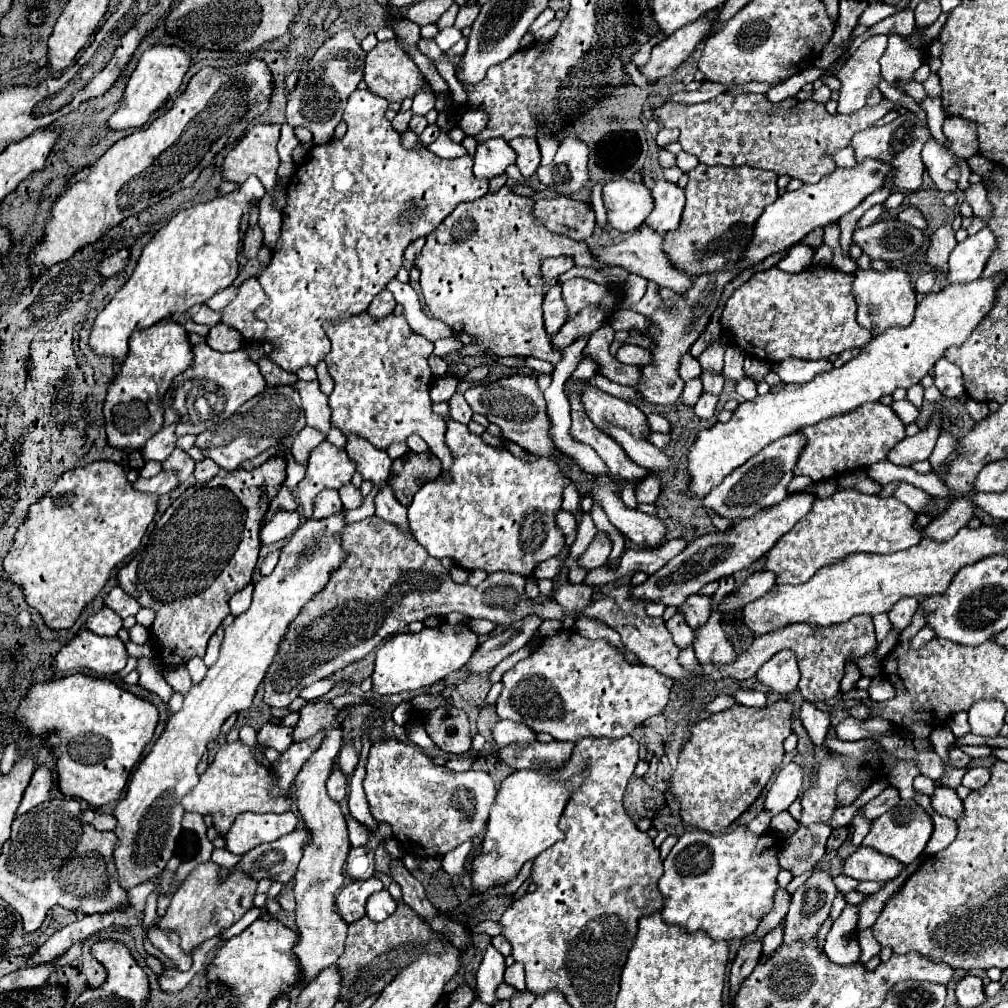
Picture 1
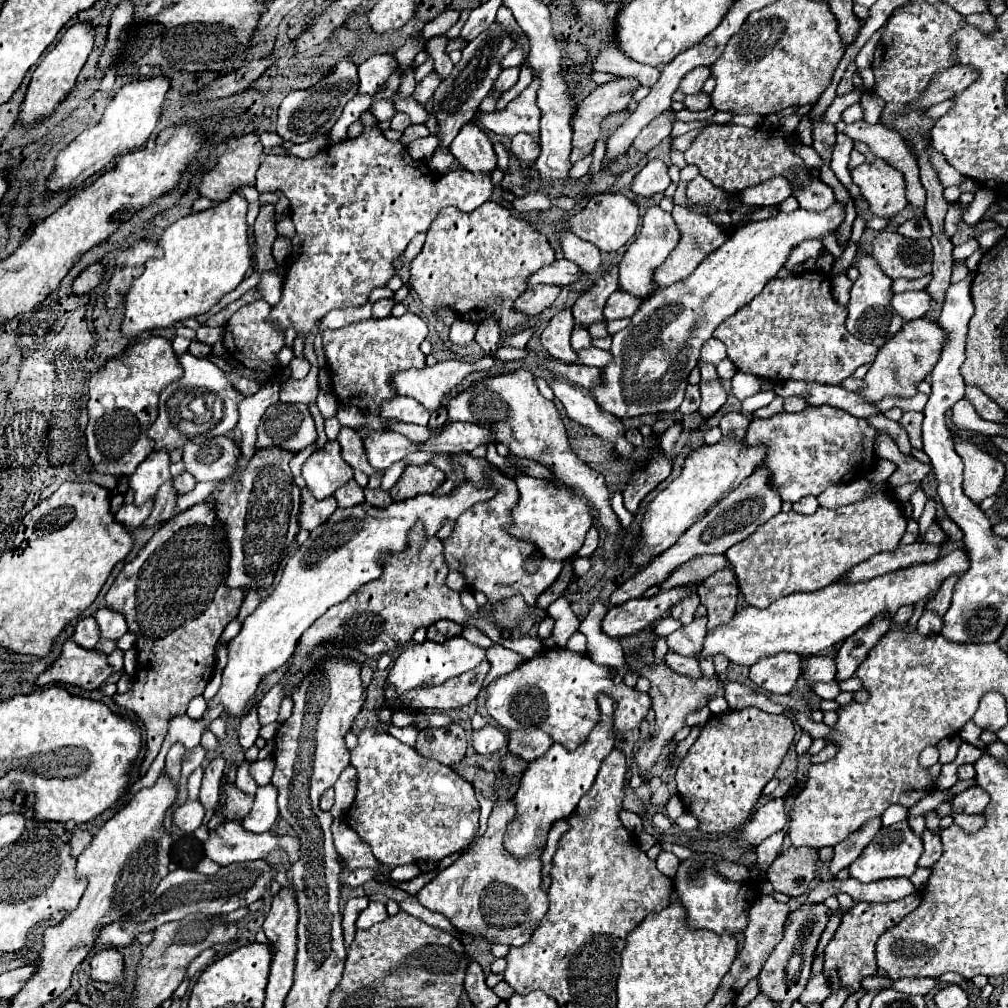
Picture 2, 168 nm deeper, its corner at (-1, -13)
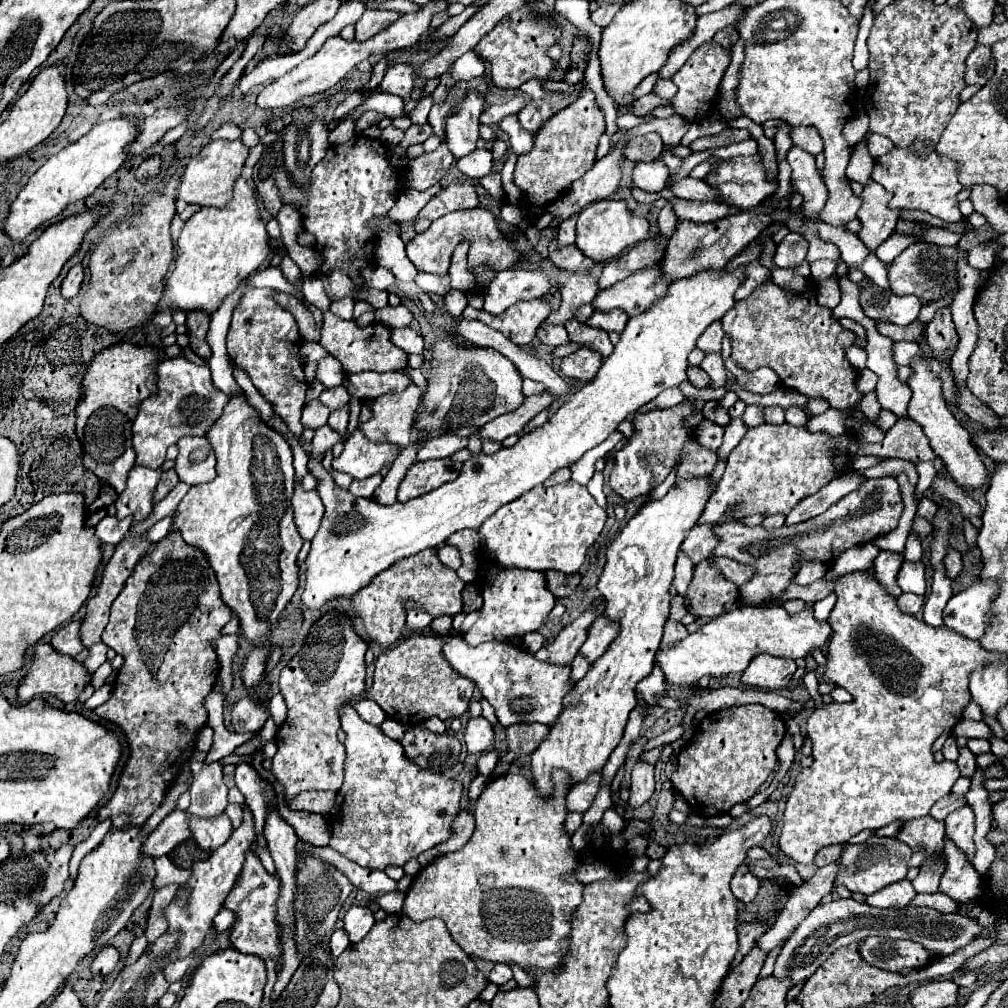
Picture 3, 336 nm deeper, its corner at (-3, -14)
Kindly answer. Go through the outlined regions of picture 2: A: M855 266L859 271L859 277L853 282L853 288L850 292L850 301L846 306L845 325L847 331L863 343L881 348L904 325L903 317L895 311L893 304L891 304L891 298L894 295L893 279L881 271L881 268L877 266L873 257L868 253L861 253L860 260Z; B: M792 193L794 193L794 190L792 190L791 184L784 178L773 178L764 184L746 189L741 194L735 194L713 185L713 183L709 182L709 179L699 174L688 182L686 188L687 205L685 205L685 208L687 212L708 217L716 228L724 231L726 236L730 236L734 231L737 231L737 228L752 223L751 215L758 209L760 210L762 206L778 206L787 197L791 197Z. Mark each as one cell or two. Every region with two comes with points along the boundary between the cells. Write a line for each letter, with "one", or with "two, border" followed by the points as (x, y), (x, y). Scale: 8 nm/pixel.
A: one
B: two, border (740, 194), (740, 198), (745, 203), (761, 206)

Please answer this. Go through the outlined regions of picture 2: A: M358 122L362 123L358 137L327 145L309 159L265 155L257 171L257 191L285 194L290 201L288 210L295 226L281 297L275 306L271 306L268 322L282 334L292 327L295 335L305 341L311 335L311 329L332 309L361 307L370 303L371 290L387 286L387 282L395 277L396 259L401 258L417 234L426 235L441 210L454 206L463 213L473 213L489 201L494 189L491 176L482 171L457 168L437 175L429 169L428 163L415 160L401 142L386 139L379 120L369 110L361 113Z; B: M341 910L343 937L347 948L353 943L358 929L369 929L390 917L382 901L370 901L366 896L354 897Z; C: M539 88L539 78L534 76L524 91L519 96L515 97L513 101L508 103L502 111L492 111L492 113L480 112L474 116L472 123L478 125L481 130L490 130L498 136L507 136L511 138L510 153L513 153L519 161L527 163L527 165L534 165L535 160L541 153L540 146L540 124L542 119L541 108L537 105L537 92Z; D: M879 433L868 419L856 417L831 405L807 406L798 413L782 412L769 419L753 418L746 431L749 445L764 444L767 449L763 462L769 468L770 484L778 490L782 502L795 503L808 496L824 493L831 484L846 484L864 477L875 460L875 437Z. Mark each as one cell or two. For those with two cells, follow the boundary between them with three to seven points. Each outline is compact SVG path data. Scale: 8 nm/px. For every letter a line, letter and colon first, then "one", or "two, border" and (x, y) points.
A: one
B: two, border (370, 901), (356, 918), (355, 926), (357, 929)
C: two, border (511, 138), (521, 131), (539, 138)
D: one

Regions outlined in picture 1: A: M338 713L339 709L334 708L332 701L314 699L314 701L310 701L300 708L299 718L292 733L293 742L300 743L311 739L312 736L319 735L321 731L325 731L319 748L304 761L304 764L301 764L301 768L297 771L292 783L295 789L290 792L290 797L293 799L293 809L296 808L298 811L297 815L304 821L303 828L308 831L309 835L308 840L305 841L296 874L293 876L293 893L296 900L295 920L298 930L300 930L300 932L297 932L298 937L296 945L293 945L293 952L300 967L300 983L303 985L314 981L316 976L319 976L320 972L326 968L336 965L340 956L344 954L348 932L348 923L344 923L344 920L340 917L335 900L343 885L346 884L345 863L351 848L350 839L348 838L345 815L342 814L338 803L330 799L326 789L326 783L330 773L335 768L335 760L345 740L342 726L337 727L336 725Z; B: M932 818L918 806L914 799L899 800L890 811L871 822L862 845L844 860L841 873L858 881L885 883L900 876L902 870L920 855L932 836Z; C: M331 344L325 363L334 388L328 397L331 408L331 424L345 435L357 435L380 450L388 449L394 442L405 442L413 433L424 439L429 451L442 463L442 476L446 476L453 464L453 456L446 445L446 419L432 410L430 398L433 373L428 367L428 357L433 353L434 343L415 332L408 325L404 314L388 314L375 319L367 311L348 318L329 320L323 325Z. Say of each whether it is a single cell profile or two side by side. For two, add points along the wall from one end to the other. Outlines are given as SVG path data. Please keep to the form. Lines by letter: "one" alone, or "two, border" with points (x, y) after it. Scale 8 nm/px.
A: one
B: two, border (861, 846), (867, 846), (881, 854), (889, 855), (906, 865)
C: one

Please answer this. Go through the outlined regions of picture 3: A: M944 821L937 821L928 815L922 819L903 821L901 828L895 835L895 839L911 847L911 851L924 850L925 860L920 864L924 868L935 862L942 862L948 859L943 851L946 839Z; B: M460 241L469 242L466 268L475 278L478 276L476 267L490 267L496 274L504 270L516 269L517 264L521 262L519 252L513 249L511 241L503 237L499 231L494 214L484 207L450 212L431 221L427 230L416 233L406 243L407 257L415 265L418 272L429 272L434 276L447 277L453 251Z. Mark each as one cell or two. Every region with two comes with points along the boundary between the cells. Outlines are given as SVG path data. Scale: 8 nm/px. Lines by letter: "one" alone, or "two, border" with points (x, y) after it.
A: one
B: one

